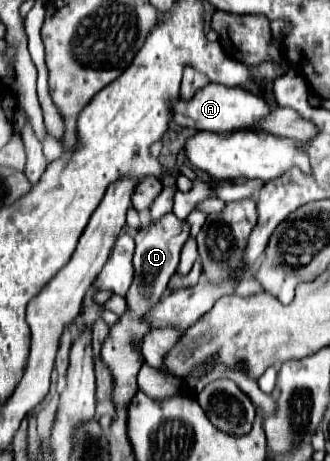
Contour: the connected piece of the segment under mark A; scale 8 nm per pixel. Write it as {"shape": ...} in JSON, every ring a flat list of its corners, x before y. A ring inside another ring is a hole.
{"shape":[[205,85,201,87,189,101,175,101,175,117,173,123,181,127,191,127,197,131,237,131,237,129,251,129,257,119,265,117,271,109,275,109,275,103,267,103,261,95,245,91,241,87,227,87,227,85]]}

